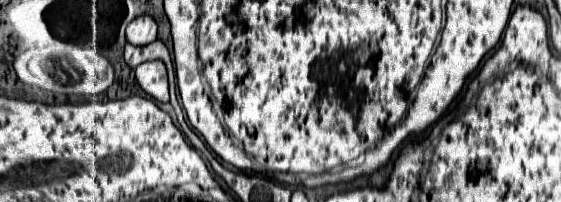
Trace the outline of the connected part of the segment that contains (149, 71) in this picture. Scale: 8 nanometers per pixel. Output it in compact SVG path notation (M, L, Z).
M146 61L134 69L136 81L150 97L160 103L168 103L168 79L162 61Z

